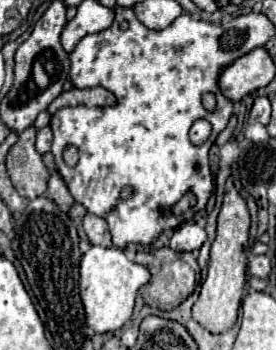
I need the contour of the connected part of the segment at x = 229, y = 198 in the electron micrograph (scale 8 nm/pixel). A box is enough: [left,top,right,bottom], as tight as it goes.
[192,178,250,334]

